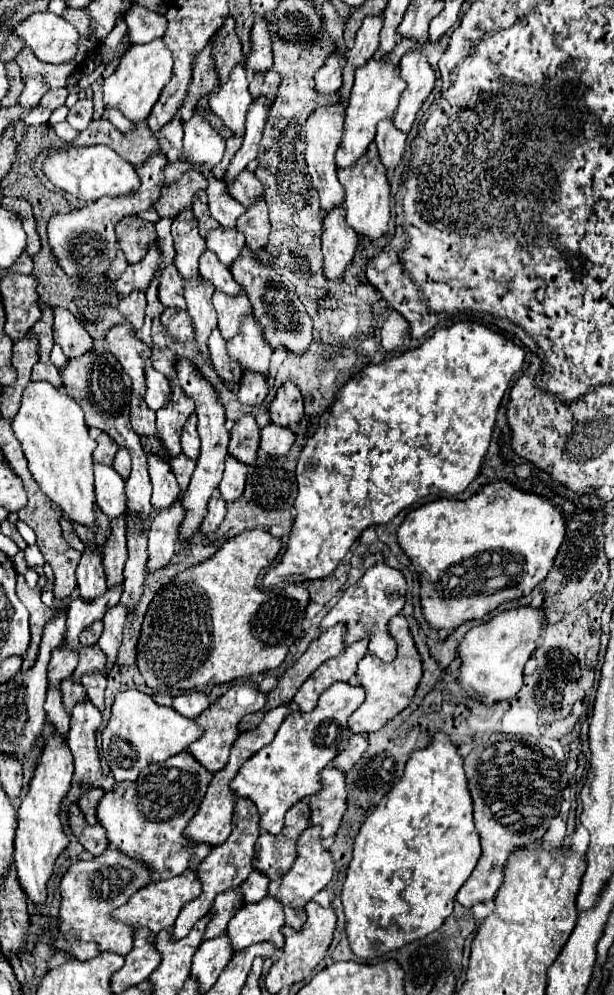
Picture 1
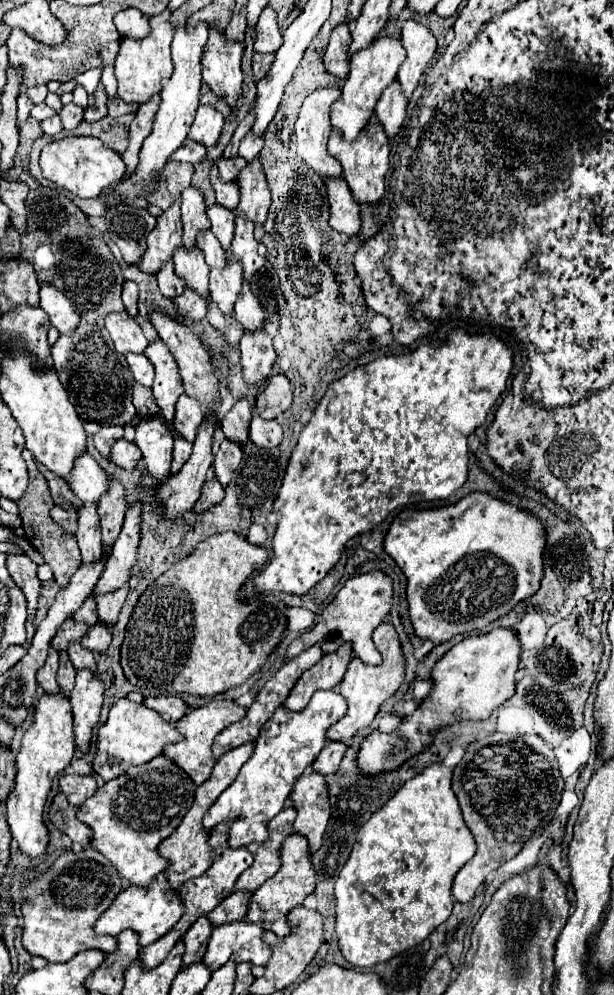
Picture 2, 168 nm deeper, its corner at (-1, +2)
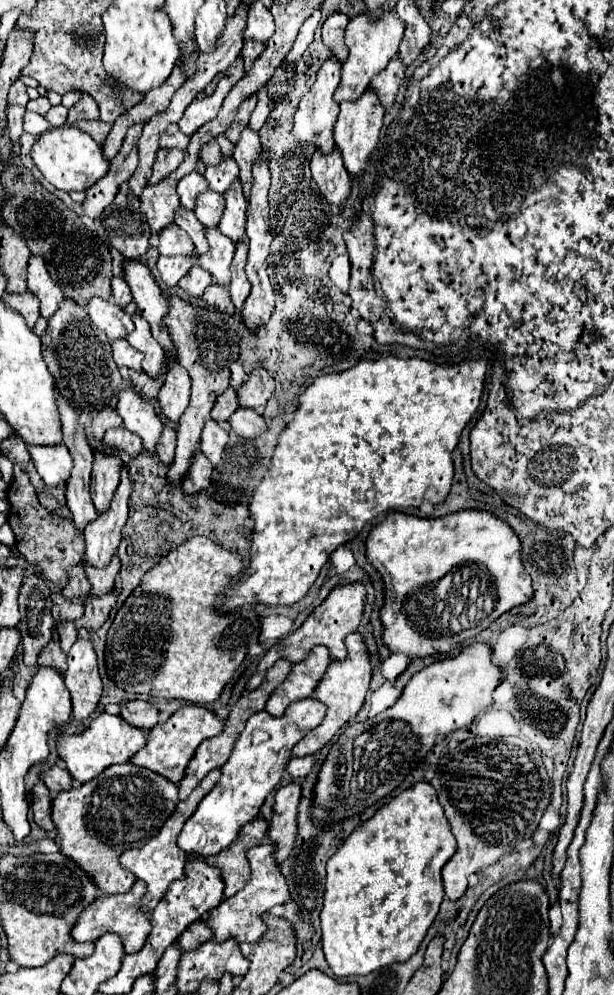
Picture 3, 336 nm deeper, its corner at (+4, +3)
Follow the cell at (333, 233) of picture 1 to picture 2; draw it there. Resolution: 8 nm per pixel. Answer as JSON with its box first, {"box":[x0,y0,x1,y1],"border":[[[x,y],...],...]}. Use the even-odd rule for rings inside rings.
{"box":[327,178,361,238],"border":[[[343,178],[327,180],[327,194],[329,194],[329,204],[331,204],[331,216],[329,216],[329,226],[345,234],[347,238],[353,238],[359,228],[361,228],[361,218],[359,218],[359,204],[351,200],[351,190],[347,188],[347,182]]]}

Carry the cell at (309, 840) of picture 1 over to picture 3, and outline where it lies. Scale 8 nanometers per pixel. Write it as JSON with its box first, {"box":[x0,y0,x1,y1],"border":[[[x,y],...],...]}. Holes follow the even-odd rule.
{"box":[206,843,290,943],"border":[[[264,843],[258,847],[252,847],[250,851],[246,851],[246,859],[250,863],[250,883],[246,883],[246,887],[242,887],[242,891],[238,891],[238,895],[222,901],[218,907],[214,907],[214,911],[208,913],[206,917],[206,925],[212,929],[212,939],[214,941],[226,941],[226,939],[236,939],[240,941],[248,941],[254,943],[258,941],[264,931],[266,925],[262,923],[260,915],[264,911],[268,911],[274,905],[282,905],[290,899],[290,891],[288,891],[288,883],[284,879],[284,875],[280,873],[278,865],[274,863],[274,845]]]}

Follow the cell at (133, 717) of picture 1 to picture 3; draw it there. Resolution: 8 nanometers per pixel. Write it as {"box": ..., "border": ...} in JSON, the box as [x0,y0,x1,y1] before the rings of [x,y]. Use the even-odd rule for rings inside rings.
{"box":[56,713,146,783],"border":[[[100,713],[96,719],[92,719],[92,723],[82,733],[76,735],[58,733],[56,737],[58,755],[66,763],[66,769],[70,771],[72,779],[78,783],[86,783],[98,777],[106,767],[114,763],[126,763],[144,745],[146,745],[144,729],[136,729],[128,725],[124,719],[120,719],[118,715],[108,715],[108,713]]]}

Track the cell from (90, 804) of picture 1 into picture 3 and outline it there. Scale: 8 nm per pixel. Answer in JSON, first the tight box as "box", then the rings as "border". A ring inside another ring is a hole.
{"box":[40,767,72,793],"border":[[[50,767],[48,771],[40,773],[40,779],[44,781],[44,785],[50,789],[50,793],[58,793],[58,791],[68,791],[72,787],[72,777],[68,775],[68,771],[64,767]]]}

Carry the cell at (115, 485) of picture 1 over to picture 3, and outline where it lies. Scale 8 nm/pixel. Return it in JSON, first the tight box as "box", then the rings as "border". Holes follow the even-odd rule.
{"box":[26,445,72,487],"border":[[[26,445],[26,447],[30,449],[30,457],[34,459],[36,471],[46,485],[58,487],[58,485],[68,481],[70,471],[72,471],[72,457],[70,457],[70,451],[64,445],[58,445],[58,447],[30,447],[30,445]]]}

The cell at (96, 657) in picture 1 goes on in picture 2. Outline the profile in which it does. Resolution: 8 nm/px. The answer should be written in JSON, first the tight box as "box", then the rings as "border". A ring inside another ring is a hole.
{"box":[81,624,111,652],"border":[[[97,624],[87,630],[87,634],[83,636],[81,642],[83,642],[83,648],[89,648],[93,652],[105,652],[111,644],[111,628]]]}

